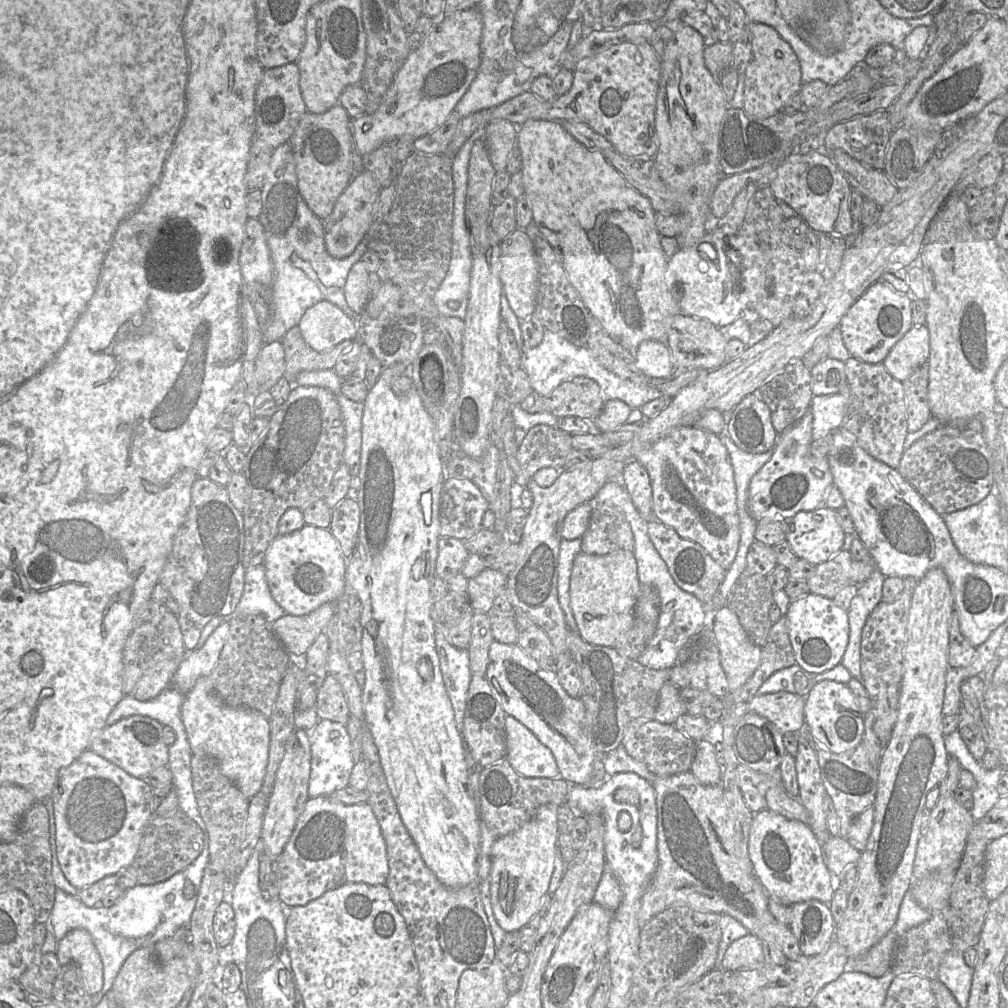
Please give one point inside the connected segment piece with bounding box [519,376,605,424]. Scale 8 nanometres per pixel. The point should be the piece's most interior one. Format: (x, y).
(581, 397)

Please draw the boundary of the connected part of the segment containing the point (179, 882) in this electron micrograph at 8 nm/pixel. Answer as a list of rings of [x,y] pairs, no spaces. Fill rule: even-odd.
[[[204,835],[202,852],[187,868],[177,872],[163,882],[151,885],[142,885],[138,883],[134,887],[126,889],[123,896],[110,907],[103,907],[102,905],[88,907],[84,905],[77,896],[72,896],[60,889],[56,890],[54,905],[49,918],[49,922],[53,925],[55,938],[59,941],[73,929],[85,929],[90,933],[101,956],[103,963],[103,987],[100,992],[92,995],[93,1007],[111,990],[122,964],[133,951],[144,946],[152,946],[155,942],[172,936],[177,930],[186,929],[188,927],[197,902],[197,893],[201,885],[204,870],[208,863],[208,838],[207,835]],[[186,882],[190,882],[195,888],[195,896],[191,898],[187,898],[184,895]]]

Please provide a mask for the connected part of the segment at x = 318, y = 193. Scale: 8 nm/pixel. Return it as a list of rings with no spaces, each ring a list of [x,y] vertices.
[[[339,103],[323,114],[306,112],[289,141],[295,159],[299,192],[309,209],[321,220],[329,217],[337,199],[352,180],[350,120],[349,114]]]

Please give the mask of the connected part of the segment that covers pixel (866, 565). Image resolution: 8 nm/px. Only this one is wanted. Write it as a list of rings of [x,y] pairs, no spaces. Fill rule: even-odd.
[[[840,550],[826,562],[816,566],[814,574],[806,580],[809,592],[826,598],[834,599],[837,592],[848,585],[861,585],[874,571],[876,565],[871,561],[856,560],[847,550]]]

